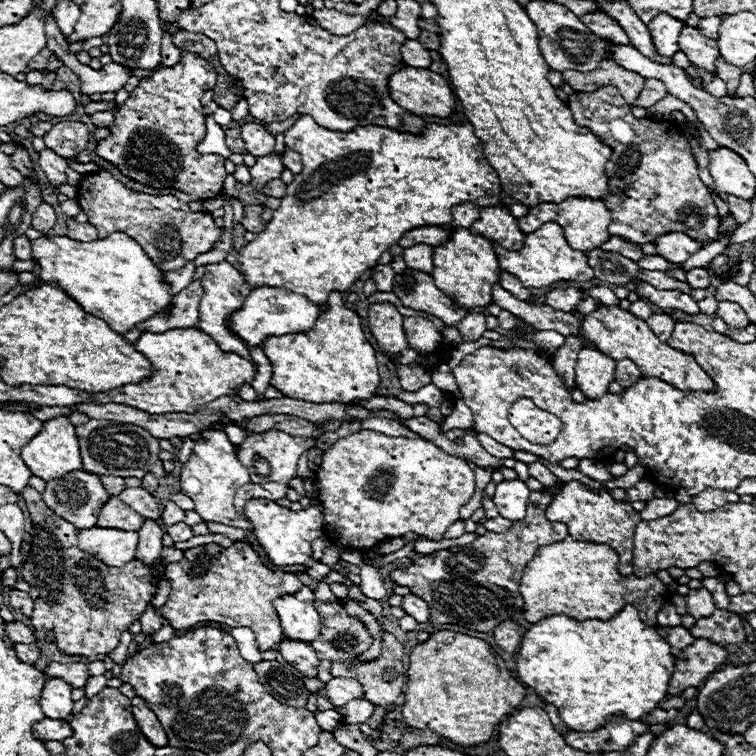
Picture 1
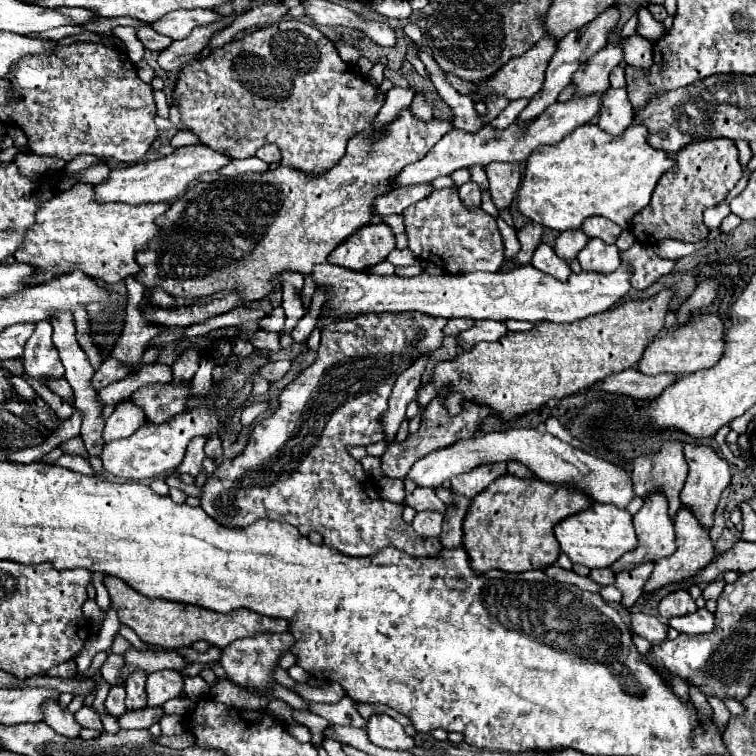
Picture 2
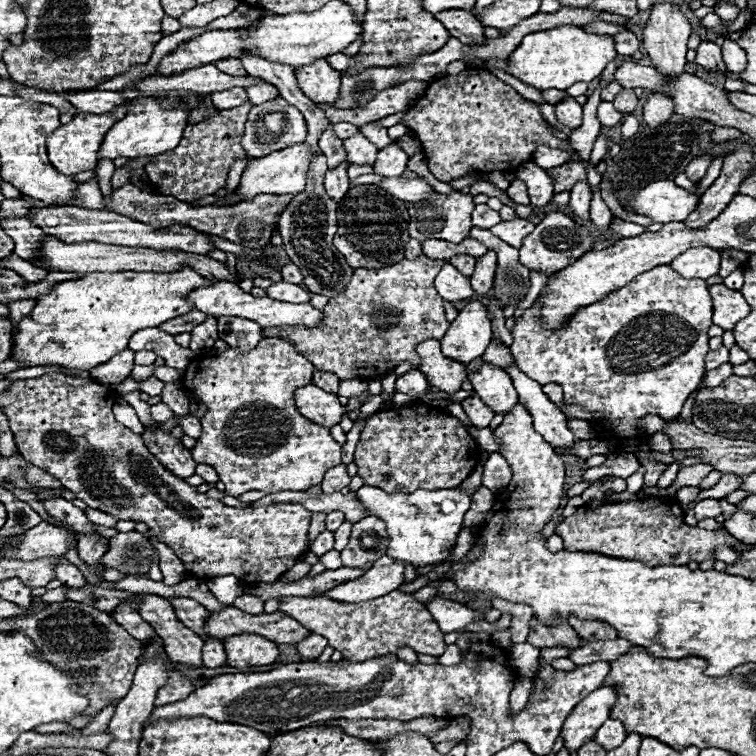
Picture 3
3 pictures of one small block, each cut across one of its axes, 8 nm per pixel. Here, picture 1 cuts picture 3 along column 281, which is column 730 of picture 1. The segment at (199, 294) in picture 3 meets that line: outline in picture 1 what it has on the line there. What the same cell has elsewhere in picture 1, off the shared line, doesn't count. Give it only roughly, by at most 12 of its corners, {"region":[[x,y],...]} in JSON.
{"region":[[720,302],[716,316],[730,328],[750,324],[736,302]]}

